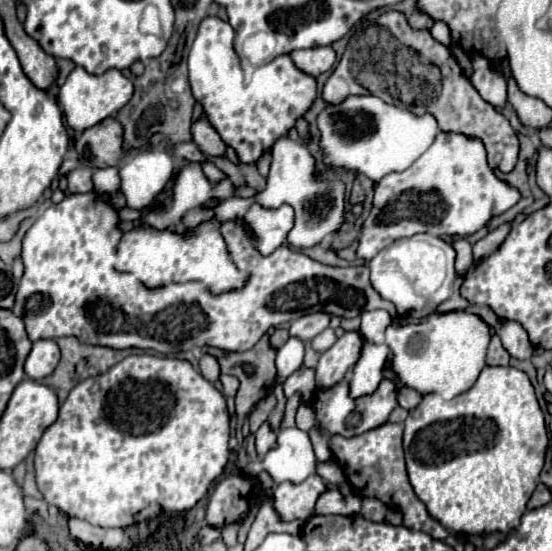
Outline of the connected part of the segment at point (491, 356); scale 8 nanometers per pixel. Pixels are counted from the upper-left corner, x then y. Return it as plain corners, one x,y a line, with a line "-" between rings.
492,335
492,341
490,341
488,351
486,351
486,365
508,365
508,361
510,361
510,355
502,347
500,337

